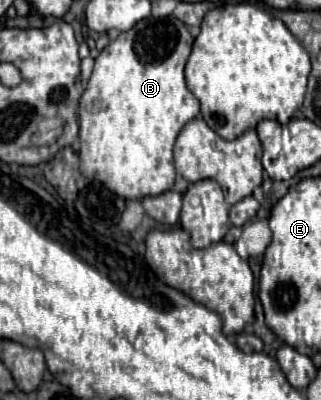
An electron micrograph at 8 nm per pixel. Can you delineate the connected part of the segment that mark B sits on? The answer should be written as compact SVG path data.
M175 16L169 18L145 18L141 20L135 28L131 28L129 32L121 32L113 42L109 42L103 52L95 58L95 66L93 66L93 74L89 78L89 84L79 100L79 118L81 118L81 132L79 132L79 170L83 176L87 178L95 178L101 184L105 184L111 192L119 194L121 198L145 198L145 196L155 196L161 194L165 190L173 188L173 180L175 180L175 166L173 166L173 142L179 134L179 130L193 120L195 116L199 116L199 100L191 94L191 90L185 84L185 76L183 76L183 68L185 62L191 54L193 48L193 36L189 34L189 28L177 20Z

